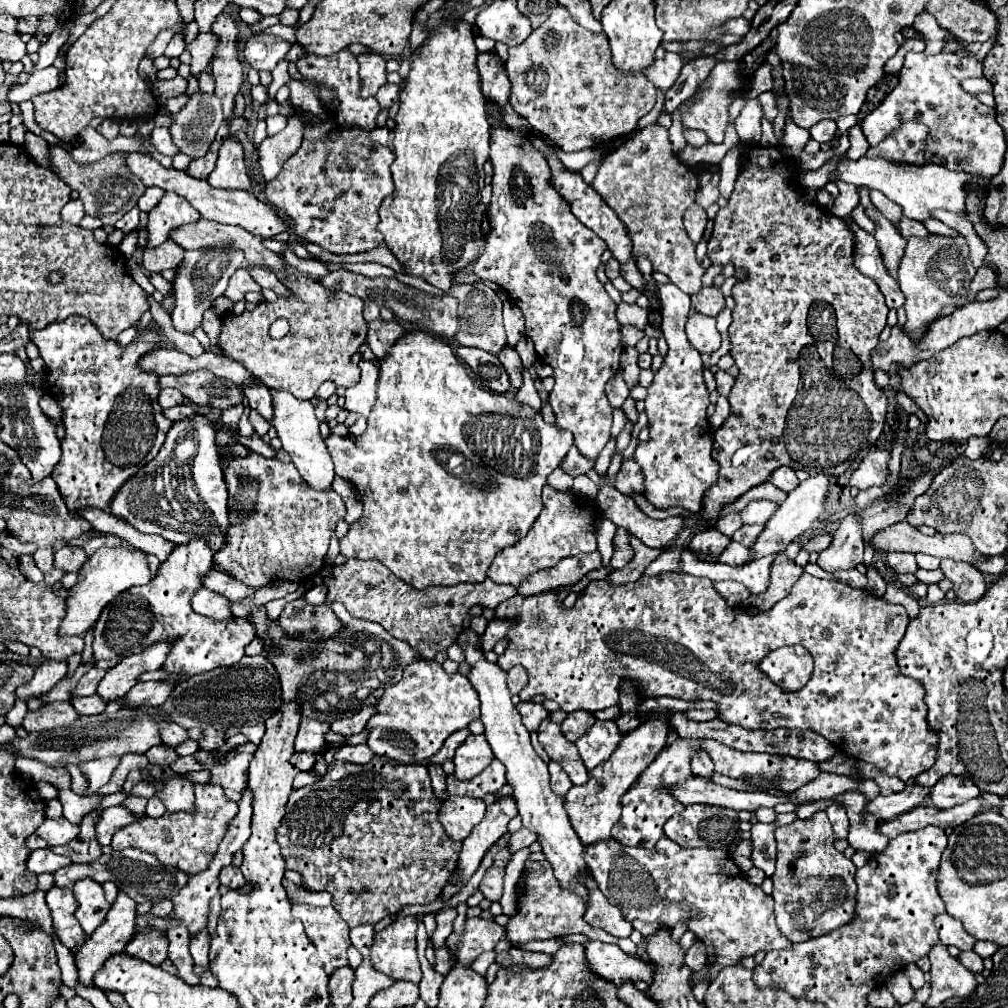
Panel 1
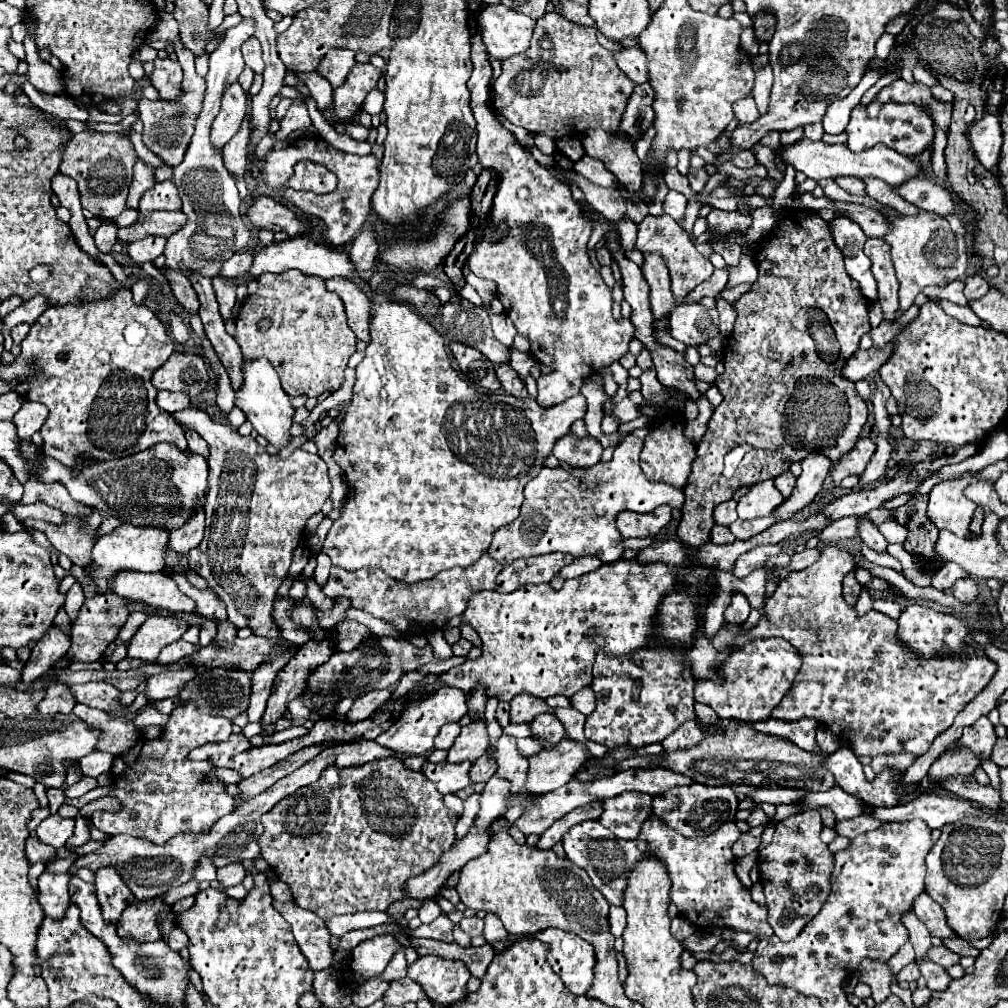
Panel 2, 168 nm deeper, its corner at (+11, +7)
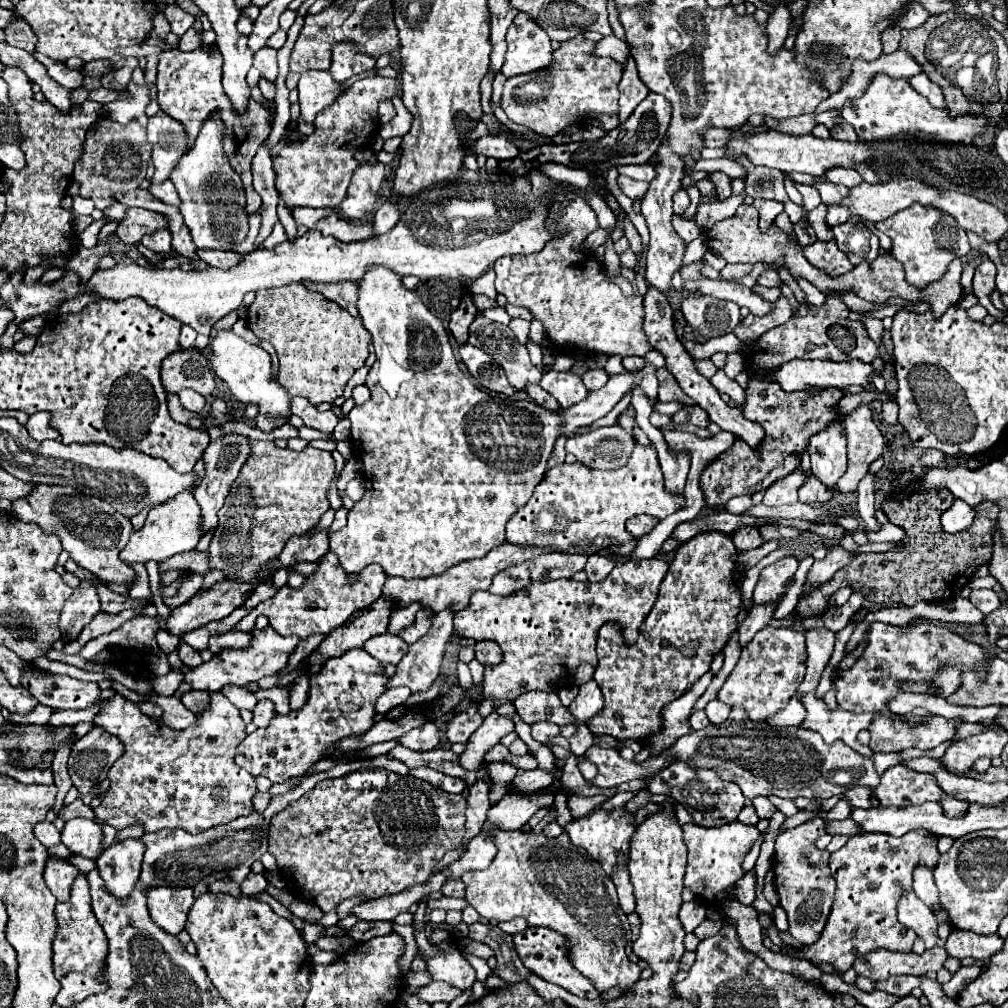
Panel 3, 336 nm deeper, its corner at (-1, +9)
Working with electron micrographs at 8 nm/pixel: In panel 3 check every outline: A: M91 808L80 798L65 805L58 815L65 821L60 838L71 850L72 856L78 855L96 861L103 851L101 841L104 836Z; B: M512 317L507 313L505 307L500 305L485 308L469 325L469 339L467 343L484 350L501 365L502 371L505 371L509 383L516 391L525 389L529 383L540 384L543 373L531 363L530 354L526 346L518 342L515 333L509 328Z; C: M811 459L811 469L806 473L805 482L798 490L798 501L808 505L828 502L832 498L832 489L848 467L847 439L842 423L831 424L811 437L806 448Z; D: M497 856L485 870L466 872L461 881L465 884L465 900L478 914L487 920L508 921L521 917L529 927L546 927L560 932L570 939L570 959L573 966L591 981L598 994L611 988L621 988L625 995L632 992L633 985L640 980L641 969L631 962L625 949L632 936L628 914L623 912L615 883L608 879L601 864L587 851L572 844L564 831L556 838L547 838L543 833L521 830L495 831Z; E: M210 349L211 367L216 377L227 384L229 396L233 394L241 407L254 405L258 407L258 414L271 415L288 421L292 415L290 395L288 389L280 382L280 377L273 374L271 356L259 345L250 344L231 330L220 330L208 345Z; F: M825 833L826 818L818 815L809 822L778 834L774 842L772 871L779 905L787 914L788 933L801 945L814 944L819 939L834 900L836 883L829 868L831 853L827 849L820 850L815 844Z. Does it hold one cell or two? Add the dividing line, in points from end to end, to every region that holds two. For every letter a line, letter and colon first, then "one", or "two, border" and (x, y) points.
A: two, border (65, 821), (72, 817), (80, 816), (96, 822)
B: two, border (481, 312), (493, 321), (508, 325)
C: two, border (809, 473), (820, 480), (831, 489)
D: one
E: one
F: one

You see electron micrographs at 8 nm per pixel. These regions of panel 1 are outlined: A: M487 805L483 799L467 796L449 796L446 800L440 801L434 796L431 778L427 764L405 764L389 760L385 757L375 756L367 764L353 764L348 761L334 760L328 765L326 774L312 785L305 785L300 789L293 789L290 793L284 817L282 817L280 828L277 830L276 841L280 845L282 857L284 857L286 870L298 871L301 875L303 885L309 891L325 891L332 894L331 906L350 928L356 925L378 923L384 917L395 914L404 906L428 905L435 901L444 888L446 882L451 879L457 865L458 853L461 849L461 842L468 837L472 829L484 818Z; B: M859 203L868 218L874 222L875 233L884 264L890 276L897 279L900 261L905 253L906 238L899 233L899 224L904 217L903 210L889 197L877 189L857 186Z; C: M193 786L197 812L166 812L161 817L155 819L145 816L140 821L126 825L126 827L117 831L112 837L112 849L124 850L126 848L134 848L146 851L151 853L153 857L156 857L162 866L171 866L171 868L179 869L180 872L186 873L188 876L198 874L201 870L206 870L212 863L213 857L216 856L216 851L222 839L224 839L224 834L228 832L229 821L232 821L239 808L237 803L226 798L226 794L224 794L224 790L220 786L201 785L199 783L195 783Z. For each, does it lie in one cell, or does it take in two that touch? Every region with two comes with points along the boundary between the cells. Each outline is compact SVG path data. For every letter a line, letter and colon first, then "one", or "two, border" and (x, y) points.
A: two, border (442, 801), (437, 813), (437, 819), (445, 833), (453, 840), (460, 842)
B: two, border (871, 190), (868, 198), (898, 228)
C: one

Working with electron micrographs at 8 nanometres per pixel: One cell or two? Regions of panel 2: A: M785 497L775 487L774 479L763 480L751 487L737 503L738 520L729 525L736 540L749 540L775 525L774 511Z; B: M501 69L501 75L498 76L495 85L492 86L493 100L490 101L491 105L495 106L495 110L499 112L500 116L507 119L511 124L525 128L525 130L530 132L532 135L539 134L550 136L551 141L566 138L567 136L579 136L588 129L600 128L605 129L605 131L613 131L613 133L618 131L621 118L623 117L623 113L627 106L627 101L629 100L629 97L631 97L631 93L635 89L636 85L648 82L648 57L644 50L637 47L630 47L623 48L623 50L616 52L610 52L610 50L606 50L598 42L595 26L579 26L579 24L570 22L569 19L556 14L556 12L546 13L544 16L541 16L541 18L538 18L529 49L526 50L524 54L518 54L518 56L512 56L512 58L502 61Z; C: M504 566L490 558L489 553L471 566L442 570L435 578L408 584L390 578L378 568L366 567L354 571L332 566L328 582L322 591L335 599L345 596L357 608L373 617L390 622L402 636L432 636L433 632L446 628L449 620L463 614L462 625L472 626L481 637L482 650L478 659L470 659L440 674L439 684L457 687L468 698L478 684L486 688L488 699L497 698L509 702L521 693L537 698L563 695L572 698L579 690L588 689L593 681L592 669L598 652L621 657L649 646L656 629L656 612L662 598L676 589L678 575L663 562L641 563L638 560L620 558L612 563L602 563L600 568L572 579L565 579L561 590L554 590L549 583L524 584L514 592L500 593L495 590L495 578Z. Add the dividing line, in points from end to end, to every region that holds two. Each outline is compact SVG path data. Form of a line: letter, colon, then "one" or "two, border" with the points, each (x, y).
A: two, border (773, 515), (755, 517), (738, 519)
B: two, border (612, 52), (614, 62), (620, 71), (636, 84)
C: two, border (494, 589), (481, 589), (476, 592), (466, 603), (463, 613)

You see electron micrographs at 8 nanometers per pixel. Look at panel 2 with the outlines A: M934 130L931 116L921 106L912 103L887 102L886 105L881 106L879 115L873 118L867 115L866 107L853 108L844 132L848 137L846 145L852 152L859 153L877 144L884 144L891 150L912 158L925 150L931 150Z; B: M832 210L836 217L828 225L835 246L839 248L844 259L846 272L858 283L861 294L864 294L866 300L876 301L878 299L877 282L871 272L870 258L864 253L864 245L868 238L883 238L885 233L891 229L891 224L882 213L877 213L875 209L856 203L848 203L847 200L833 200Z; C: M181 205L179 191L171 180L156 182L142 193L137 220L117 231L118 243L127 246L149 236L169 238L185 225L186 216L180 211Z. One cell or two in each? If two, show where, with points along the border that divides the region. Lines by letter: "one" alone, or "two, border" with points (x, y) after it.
A: one
B: two, border (835, 215), (839, 214), (854, 221), (867, 239)
C: two, border (179, 211), (154, 210), (146, 214), (138, 213)

